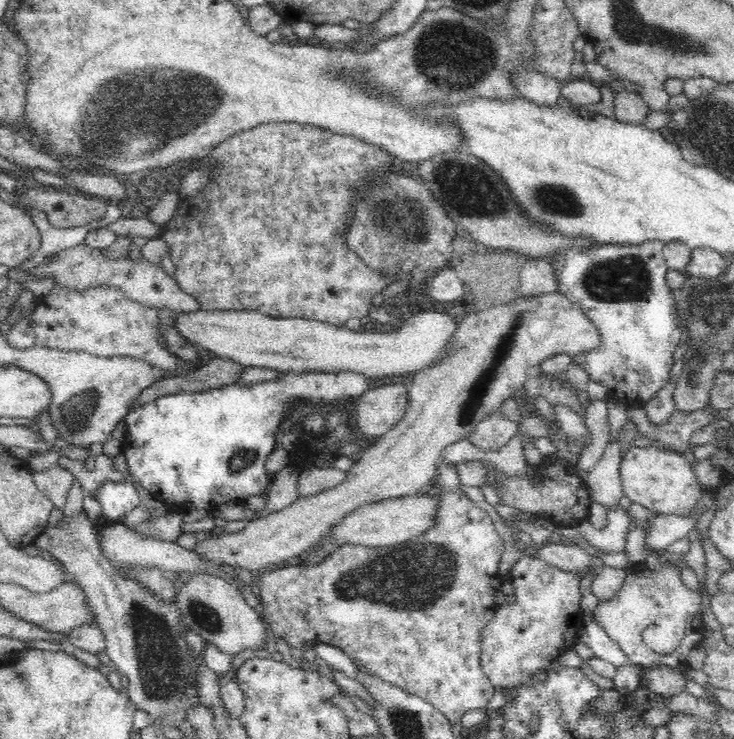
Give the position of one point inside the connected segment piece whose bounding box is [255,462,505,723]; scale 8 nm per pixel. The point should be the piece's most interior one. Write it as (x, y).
(413, 614)

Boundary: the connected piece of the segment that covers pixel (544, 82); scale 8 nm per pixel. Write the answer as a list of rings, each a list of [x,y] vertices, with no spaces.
[[[516,70],[512,76],[518,94],[542,107],[556,107],[561,94],[562,83],[536,70]]]

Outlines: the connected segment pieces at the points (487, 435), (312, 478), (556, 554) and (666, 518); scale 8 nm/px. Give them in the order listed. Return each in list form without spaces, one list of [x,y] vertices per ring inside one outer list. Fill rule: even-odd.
[[[499,409],[483,418],[466,440],[480,449],[494,452],[506,446],[518,434],[520,434],[520,423],[504,417]]]
[[[319,465],[310,471],[299,474],[298,491],[299,497],[308,497],[327,492],[347,480],[347,472],[337,470],[334,467],[320,468]]]
[[[544,544],[538,547],[537,556],[564,572],[579,572],[582,577],[598,563],[598,558],[578,545]]]
[[[655,515],[648,520],[648,524],[650,526],[648,526],[648,530],[645,532],[645,544],[651,546],[657,554],[663,552],[670,544],[688,538],[690,531],[695,528],[692,520],[684,519],[676,515]]]

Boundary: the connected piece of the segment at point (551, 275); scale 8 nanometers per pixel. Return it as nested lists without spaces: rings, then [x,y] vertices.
[[[549,258],[531,259],[524,264],[524,268],[519,274],[520,296],[539,295],[542,293],[551,293],[558,290],[558,281],[554,267]]]

